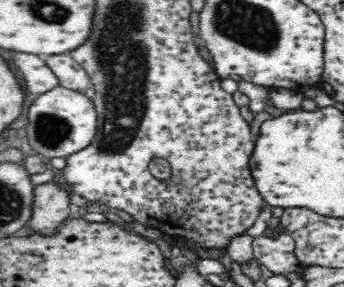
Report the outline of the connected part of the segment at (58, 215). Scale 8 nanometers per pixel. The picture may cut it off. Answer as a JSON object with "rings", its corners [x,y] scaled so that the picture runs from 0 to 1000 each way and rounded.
{"rings":[[[160,627],[102,648],[96,739],[84,774],[105,812],[145,819],[180,784],[203,739],[201,679]]]}

